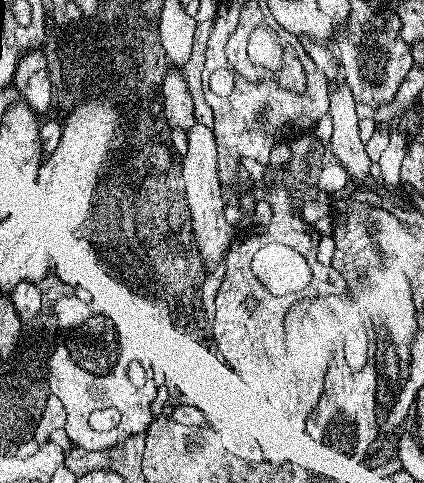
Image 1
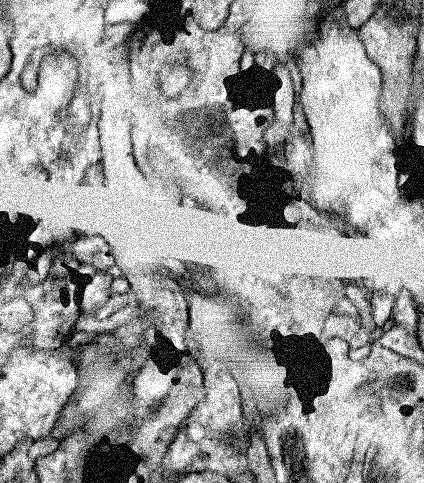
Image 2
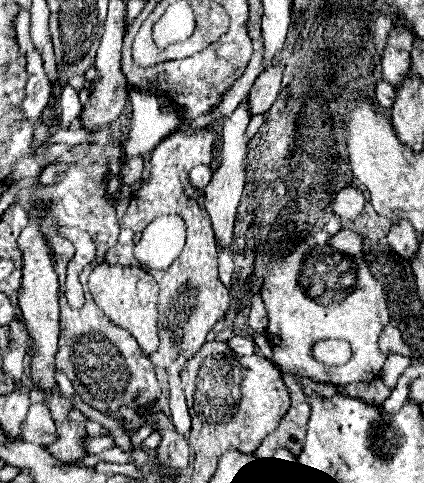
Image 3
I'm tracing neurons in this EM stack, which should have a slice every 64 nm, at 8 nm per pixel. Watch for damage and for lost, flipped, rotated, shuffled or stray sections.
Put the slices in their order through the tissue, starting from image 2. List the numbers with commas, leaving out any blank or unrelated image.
2, 1, 3

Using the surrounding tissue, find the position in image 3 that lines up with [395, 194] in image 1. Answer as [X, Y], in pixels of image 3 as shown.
[42, 161]

